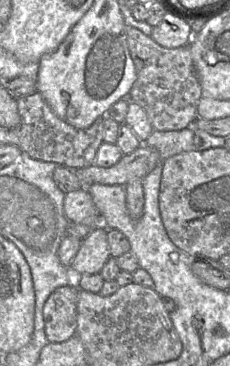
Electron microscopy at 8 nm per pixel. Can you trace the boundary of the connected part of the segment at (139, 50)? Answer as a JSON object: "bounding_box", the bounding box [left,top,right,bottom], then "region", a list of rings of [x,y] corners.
{"bounding_box":[127,26,202,131],"region":[[[127,26],[127,43],[137,79],[130,91],[130,101],[140,105],[156,131],[177,131],[194,124],[202,97],[189,45],[165,48],[135,27]]]}

